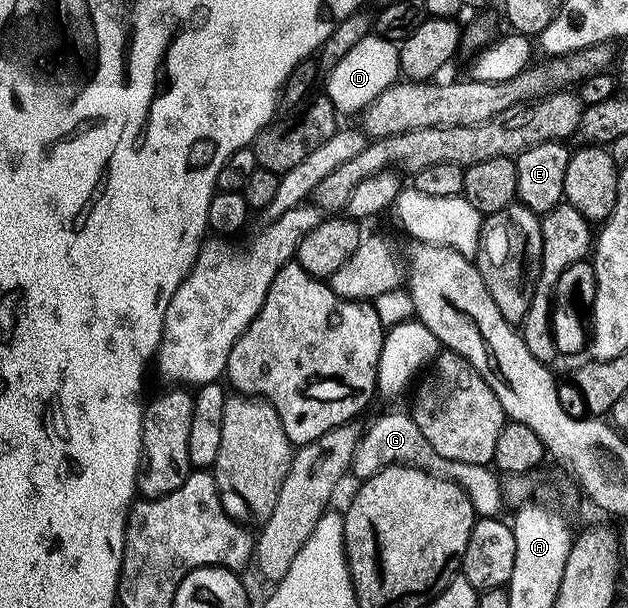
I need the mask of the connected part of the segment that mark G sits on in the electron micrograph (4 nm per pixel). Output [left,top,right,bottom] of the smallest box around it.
[350,412,505,517]

